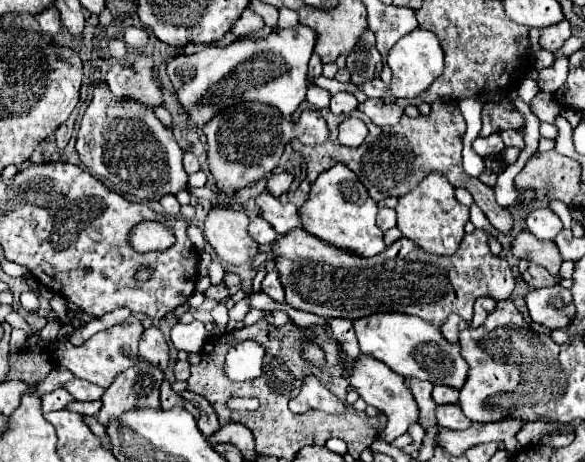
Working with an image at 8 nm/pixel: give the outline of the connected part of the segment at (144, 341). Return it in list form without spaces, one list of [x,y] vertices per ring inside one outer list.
[[[152,326],[148,330],[144,330],[142,338],[140,338],[140,358],[152,366],[156,366],[158,370],[166,370],[170,356],[168,356],[168,342],[164,340],[160,328]]]

